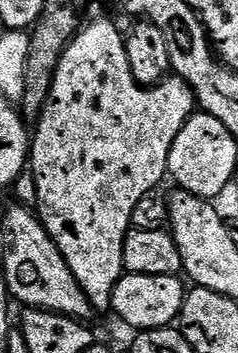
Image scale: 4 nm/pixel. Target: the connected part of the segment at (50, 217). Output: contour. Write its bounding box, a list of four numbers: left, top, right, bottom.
[29,21,196,311]

